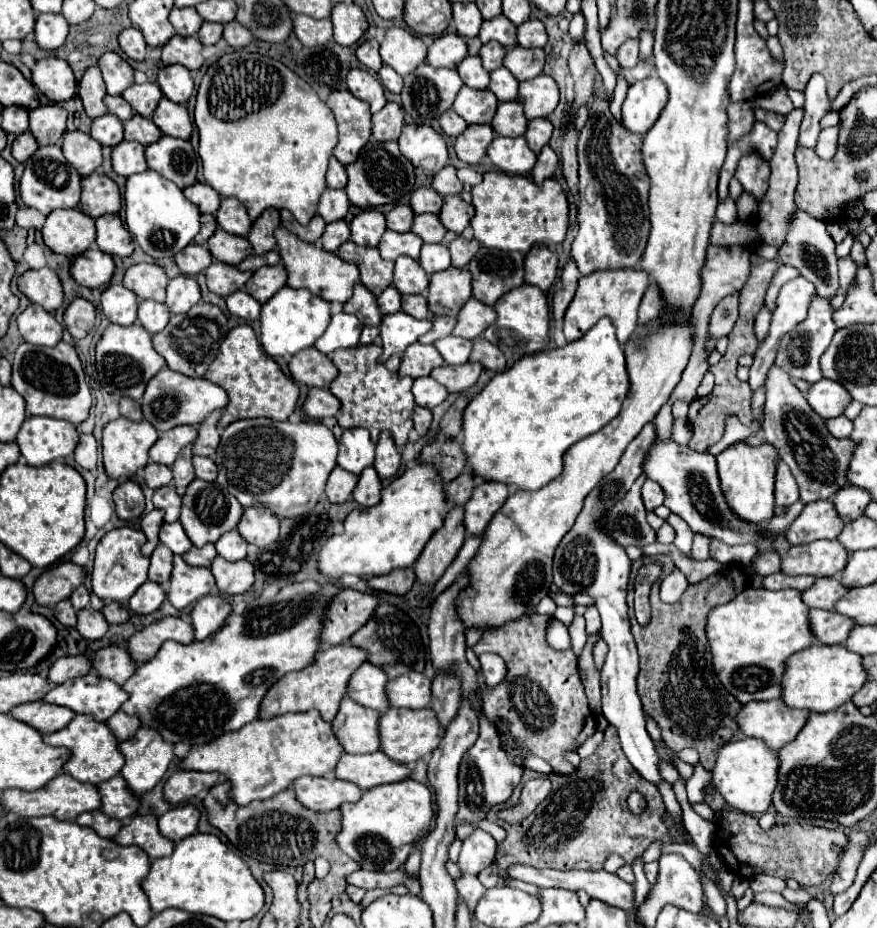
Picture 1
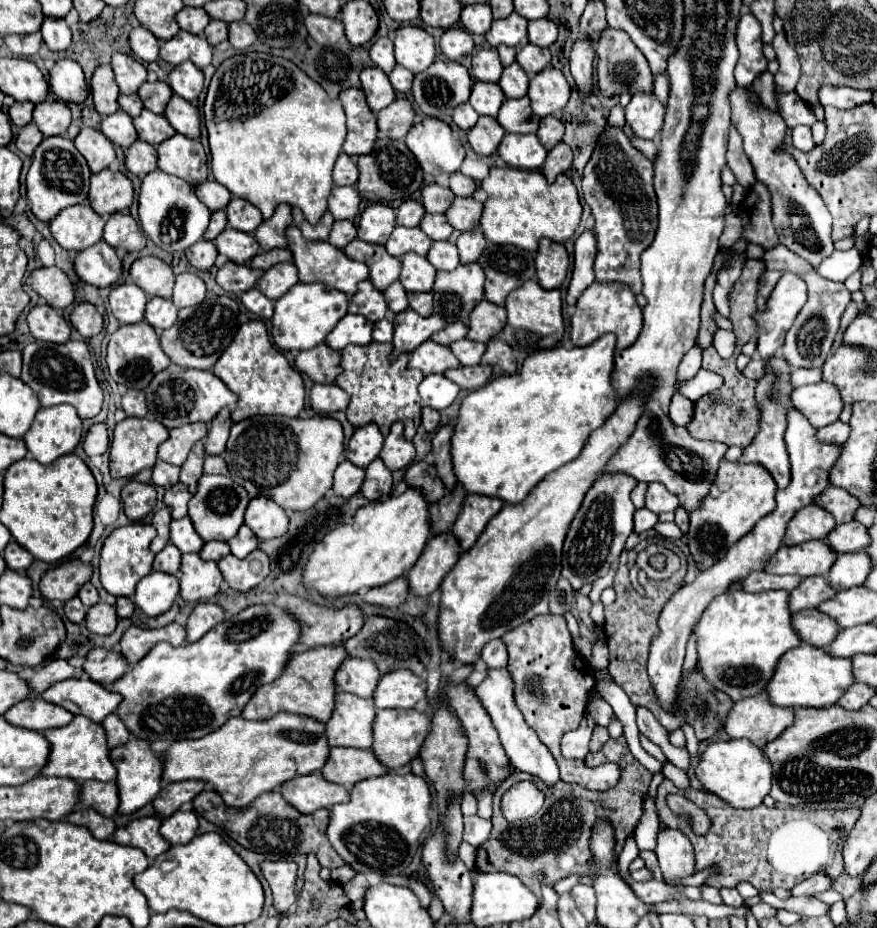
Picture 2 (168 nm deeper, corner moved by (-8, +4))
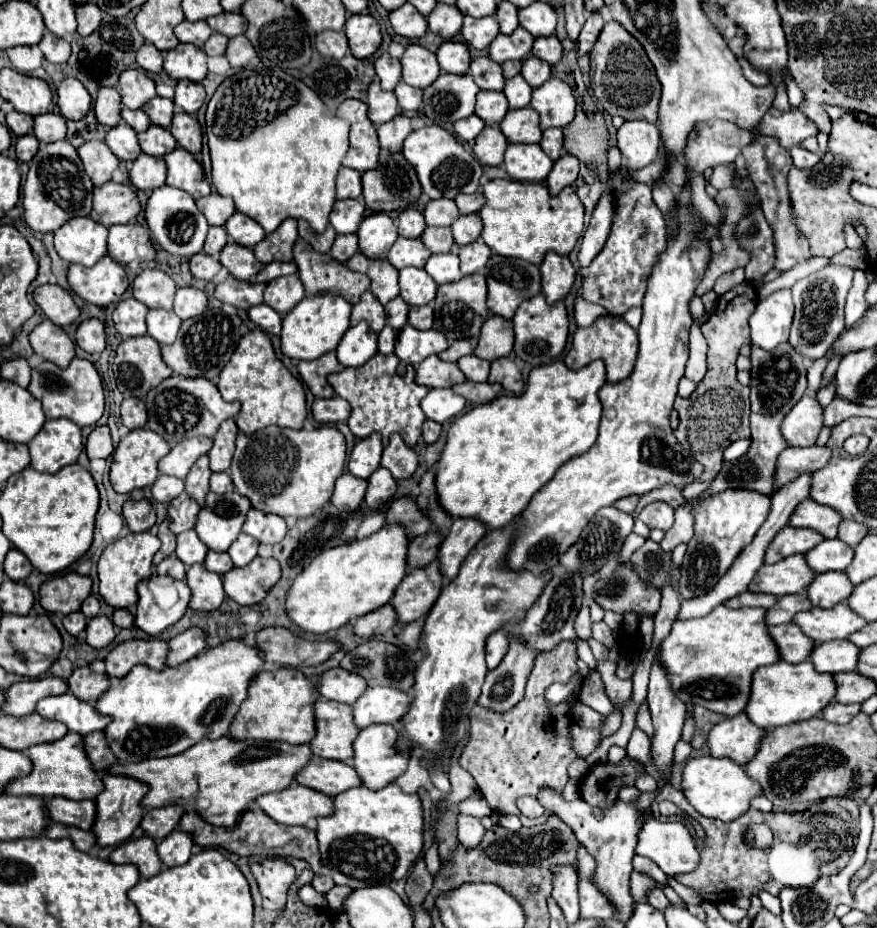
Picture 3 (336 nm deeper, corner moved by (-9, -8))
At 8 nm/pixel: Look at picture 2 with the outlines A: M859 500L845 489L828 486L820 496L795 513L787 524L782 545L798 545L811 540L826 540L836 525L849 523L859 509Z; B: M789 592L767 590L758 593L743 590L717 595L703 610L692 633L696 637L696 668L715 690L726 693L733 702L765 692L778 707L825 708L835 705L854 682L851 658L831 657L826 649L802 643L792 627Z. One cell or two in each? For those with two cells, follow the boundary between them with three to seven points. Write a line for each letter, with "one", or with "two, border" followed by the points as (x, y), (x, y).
A: two, border (812, 504), (817, 504), (824, 508), (836, 524)
B: two, border (801, 641), (795, 647), (789, 648), (776, 662), (775, 670), (764, 686), (765, 691)

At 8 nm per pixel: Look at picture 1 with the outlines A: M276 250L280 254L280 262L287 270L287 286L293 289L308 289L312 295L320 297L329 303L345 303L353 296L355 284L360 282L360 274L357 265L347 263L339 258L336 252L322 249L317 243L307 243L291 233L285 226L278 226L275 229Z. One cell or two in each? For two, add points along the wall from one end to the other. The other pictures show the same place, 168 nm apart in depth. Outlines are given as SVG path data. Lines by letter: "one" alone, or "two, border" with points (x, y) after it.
A: one

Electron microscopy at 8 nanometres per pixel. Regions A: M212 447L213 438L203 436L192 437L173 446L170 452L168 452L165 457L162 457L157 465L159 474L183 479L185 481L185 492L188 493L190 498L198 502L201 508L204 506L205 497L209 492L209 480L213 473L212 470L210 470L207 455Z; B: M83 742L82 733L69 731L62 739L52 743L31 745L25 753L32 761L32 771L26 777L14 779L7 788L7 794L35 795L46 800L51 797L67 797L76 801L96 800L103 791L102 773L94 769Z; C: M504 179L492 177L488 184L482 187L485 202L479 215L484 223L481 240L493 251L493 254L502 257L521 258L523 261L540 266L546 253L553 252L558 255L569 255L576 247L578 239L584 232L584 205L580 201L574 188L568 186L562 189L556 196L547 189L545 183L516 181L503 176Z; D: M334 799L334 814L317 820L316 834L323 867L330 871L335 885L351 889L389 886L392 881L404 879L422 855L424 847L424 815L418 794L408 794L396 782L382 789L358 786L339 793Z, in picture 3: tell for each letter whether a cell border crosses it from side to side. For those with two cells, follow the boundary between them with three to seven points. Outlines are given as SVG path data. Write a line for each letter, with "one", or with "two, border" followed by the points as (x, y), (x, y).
A: two, border (206, 454), (202, 454), (193, 463), (184, 479)
B: one
C: one
D: one

